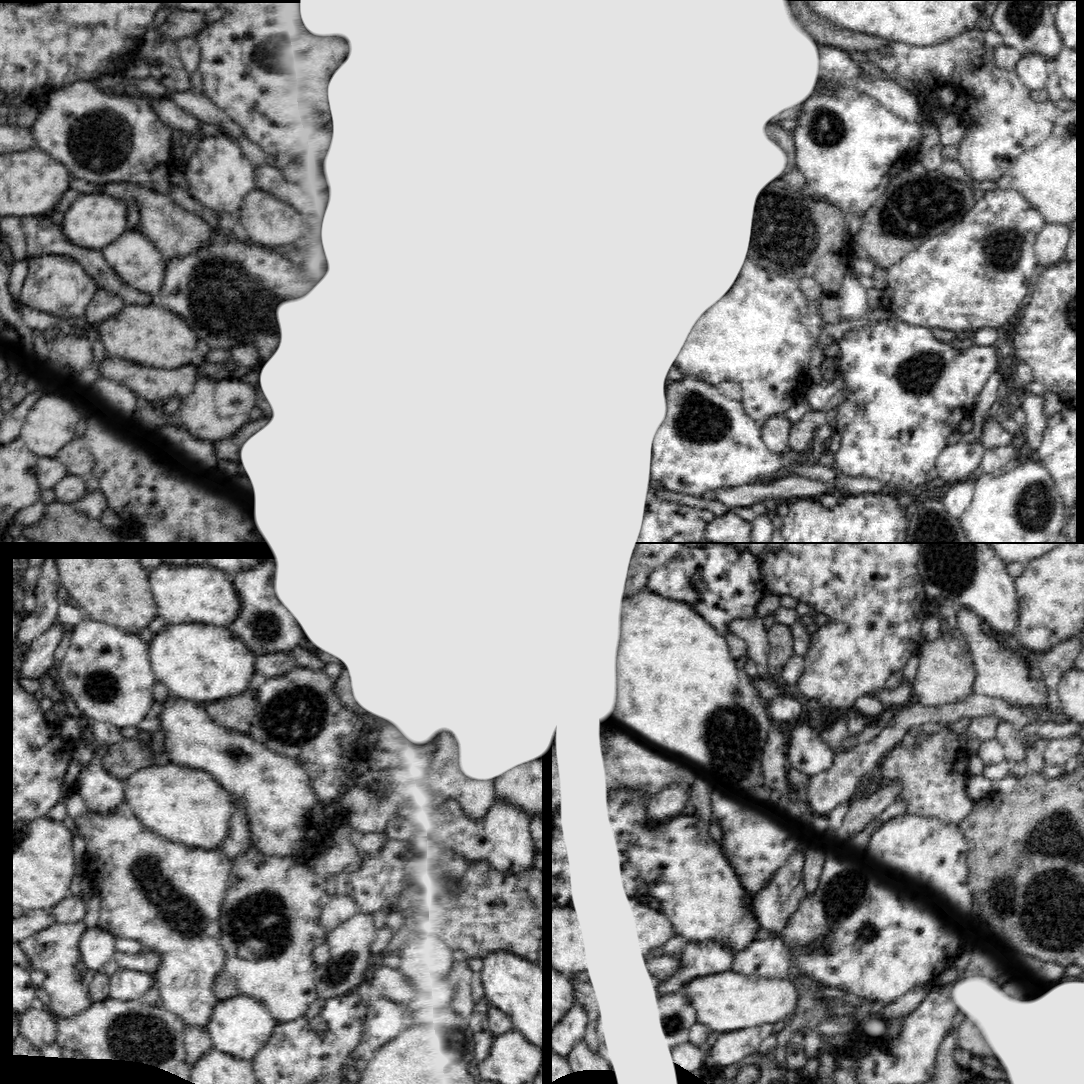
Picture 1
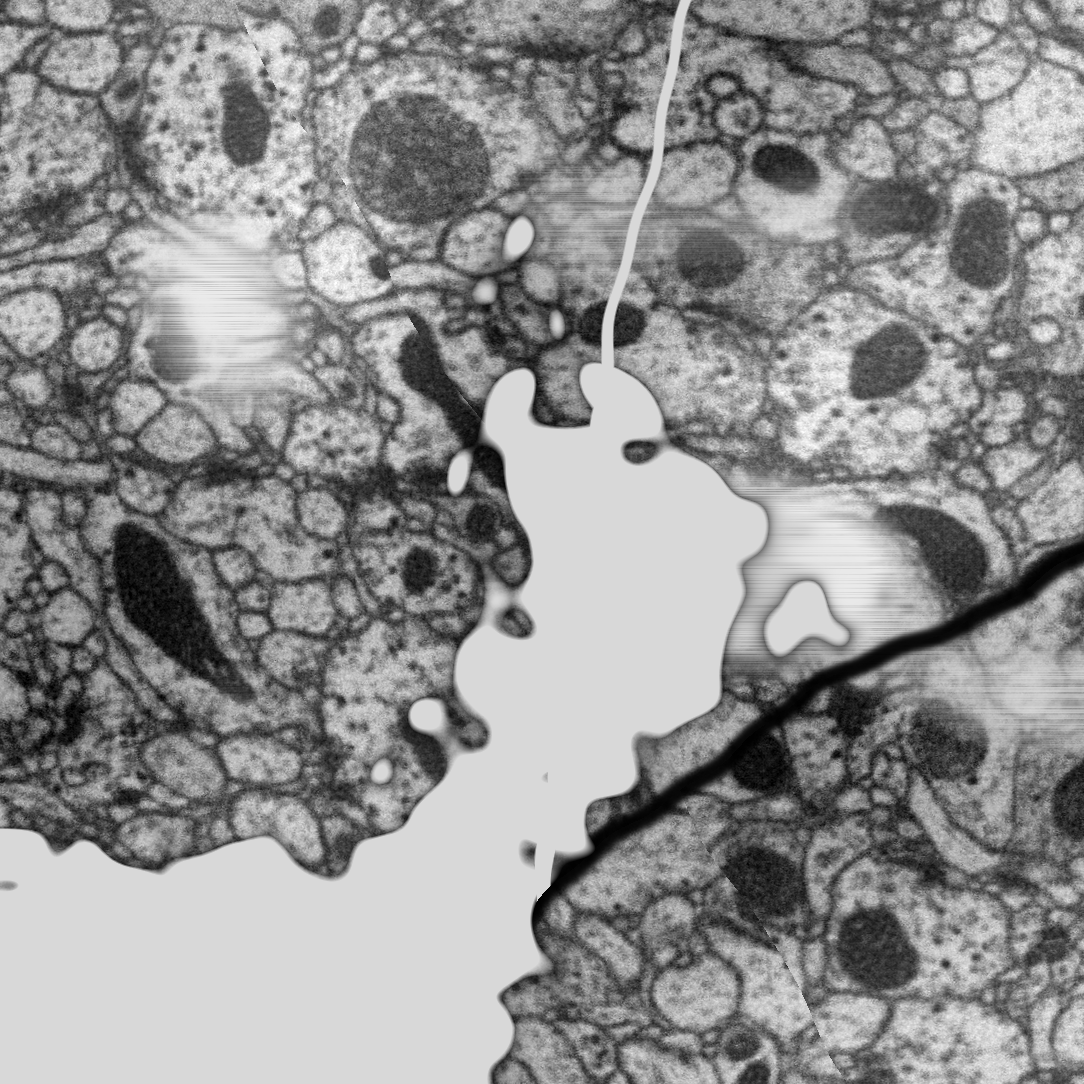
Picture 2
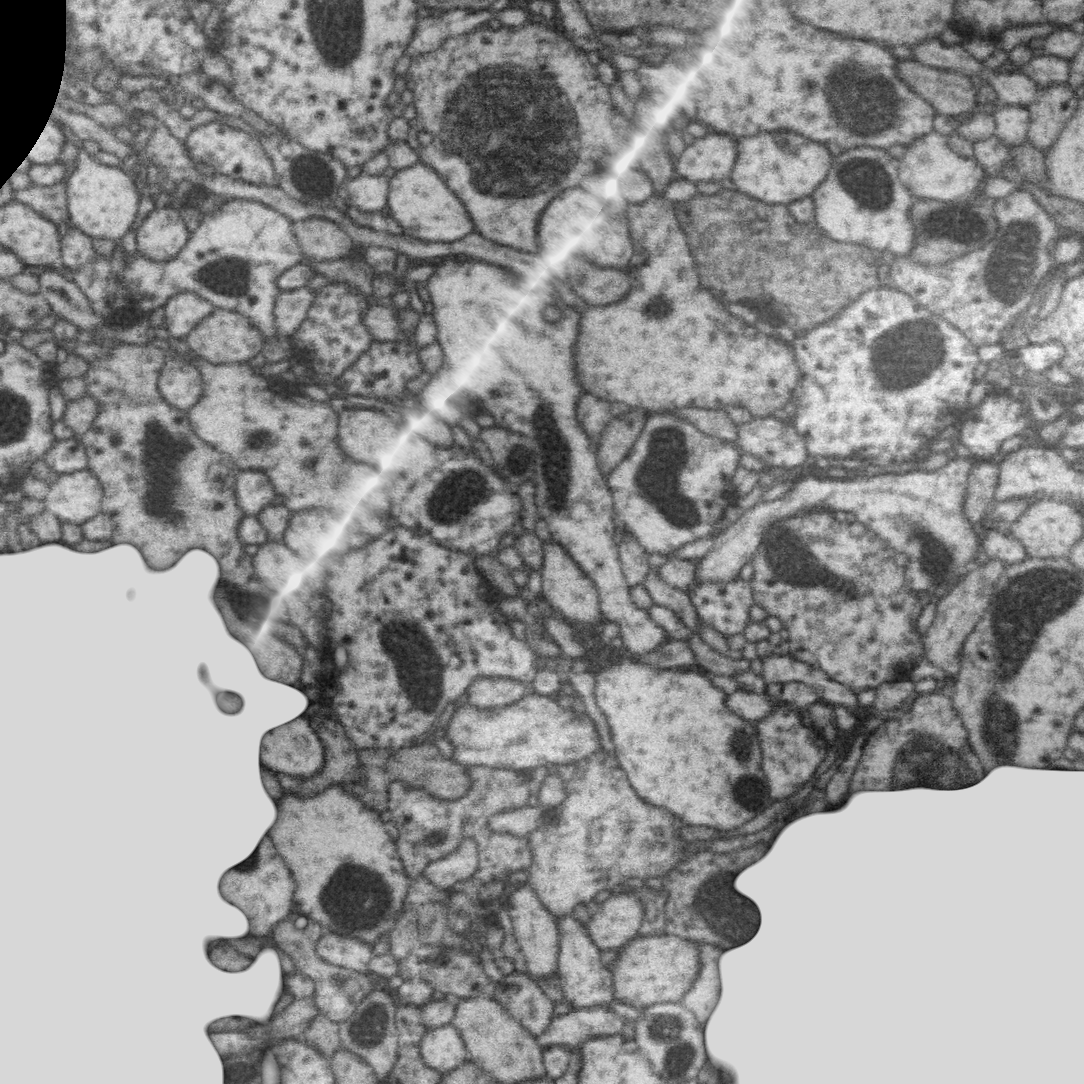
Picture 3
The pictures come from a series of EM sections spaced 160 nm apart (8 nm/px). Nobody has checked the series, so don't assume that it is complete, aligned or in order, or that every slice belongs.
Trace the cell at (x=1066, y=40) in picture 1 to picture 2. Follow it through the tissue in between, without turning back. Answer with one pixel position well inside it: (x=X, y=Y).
(x=995, y=10)

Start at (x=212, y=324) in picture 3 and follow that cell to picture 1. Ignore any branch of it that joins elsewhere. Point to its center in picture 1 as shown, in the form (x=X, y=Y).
(x=146, y=335)

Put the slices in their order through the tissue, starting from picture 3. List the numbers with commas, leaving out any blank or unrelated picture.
3, 2, 1

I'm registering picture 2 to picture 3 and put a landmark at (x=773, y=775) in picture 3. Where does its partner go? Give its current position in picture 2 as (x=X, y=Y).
(x=787, y=746)

